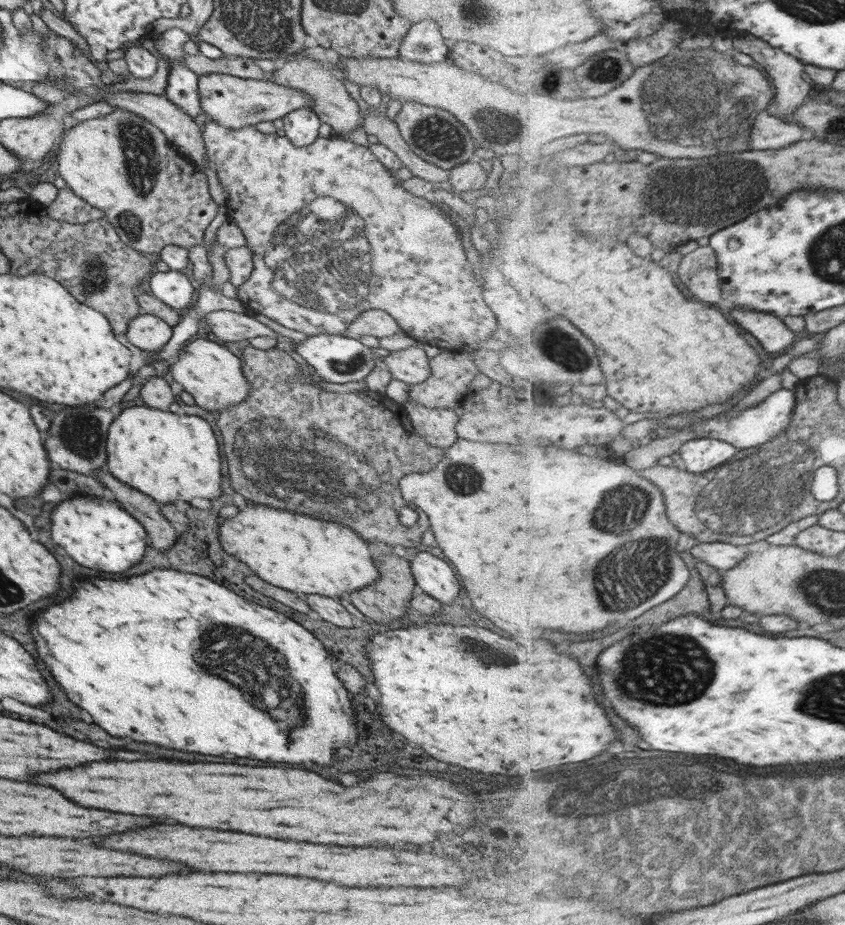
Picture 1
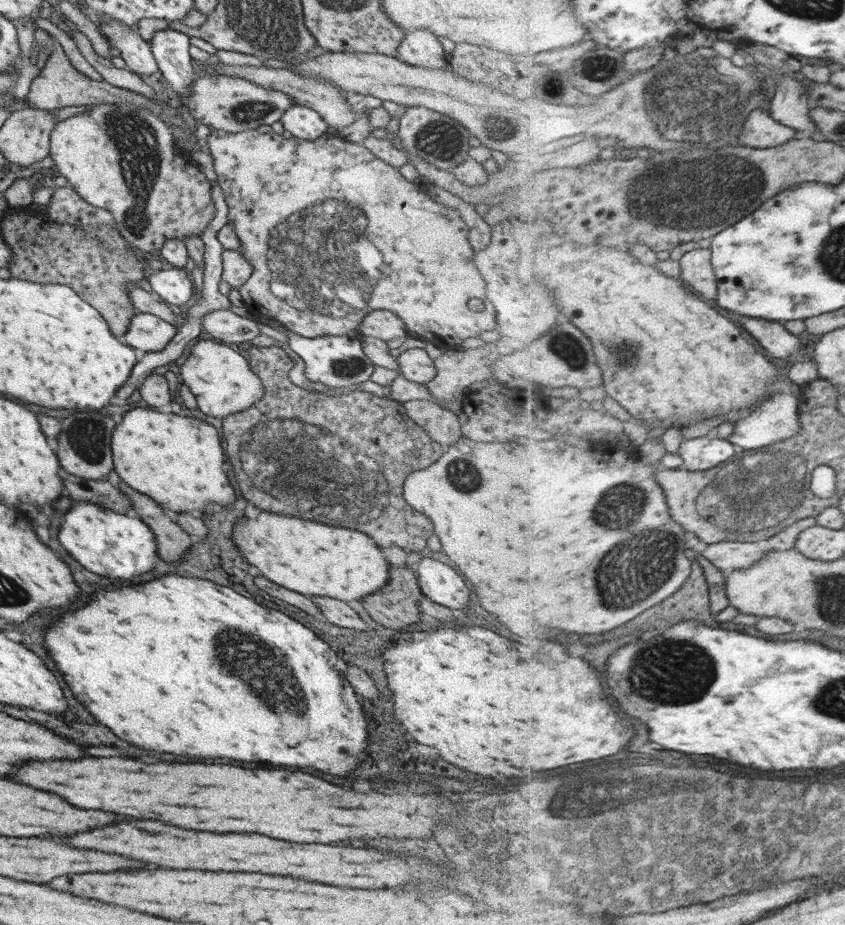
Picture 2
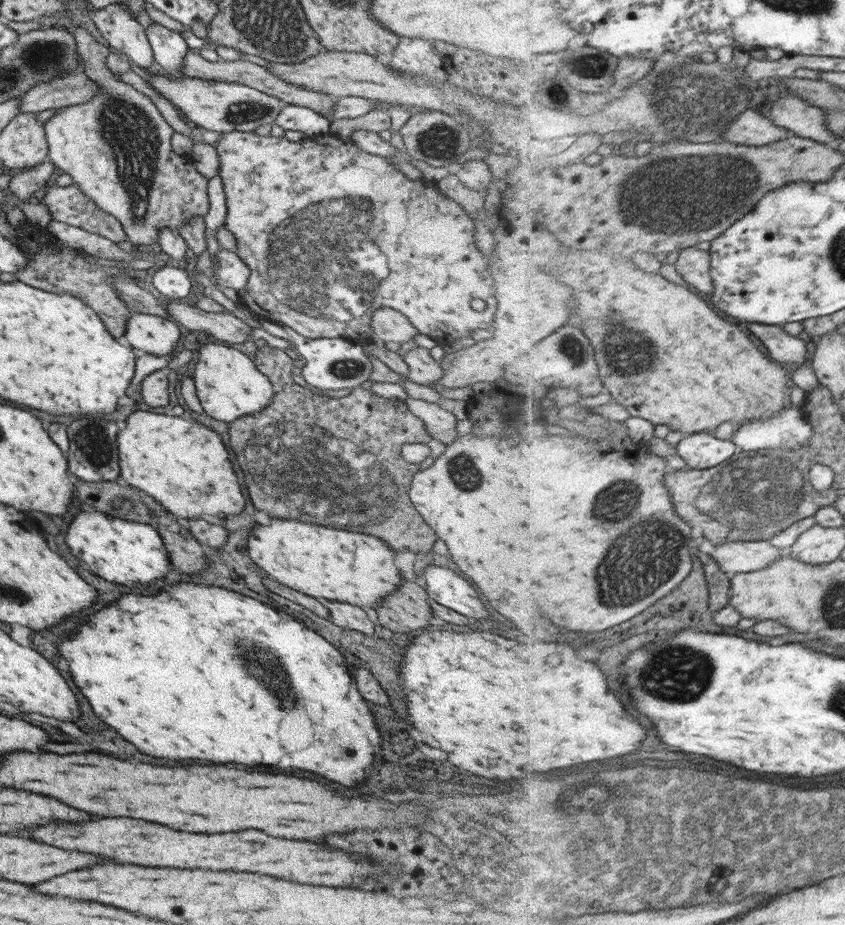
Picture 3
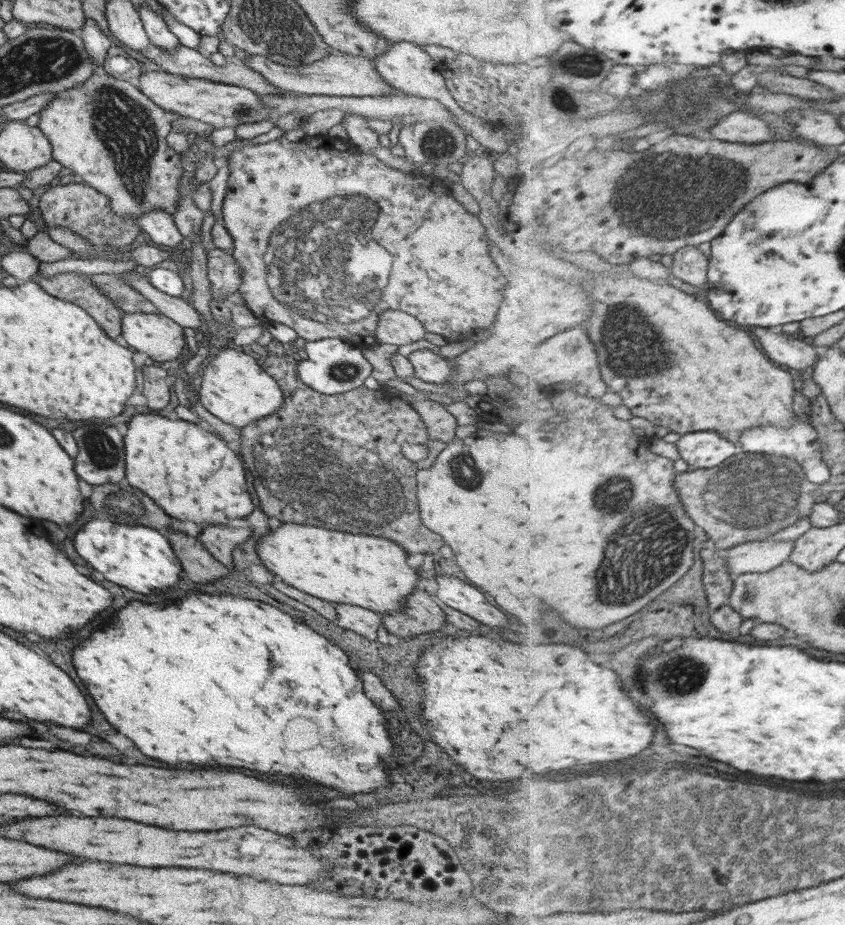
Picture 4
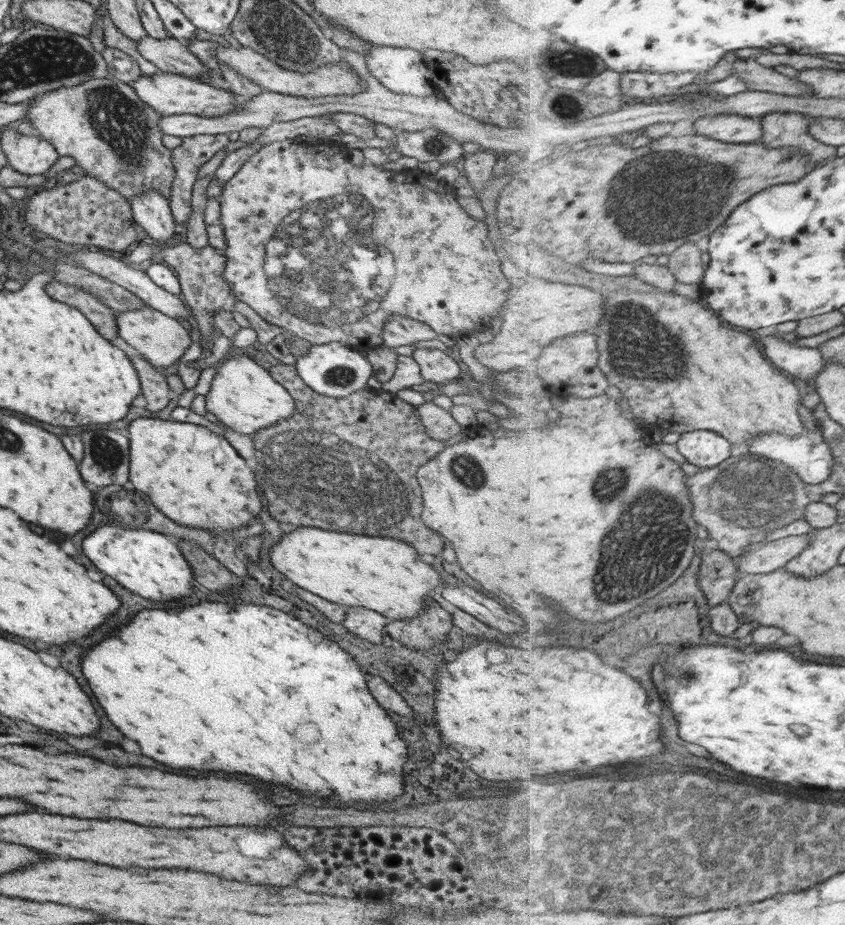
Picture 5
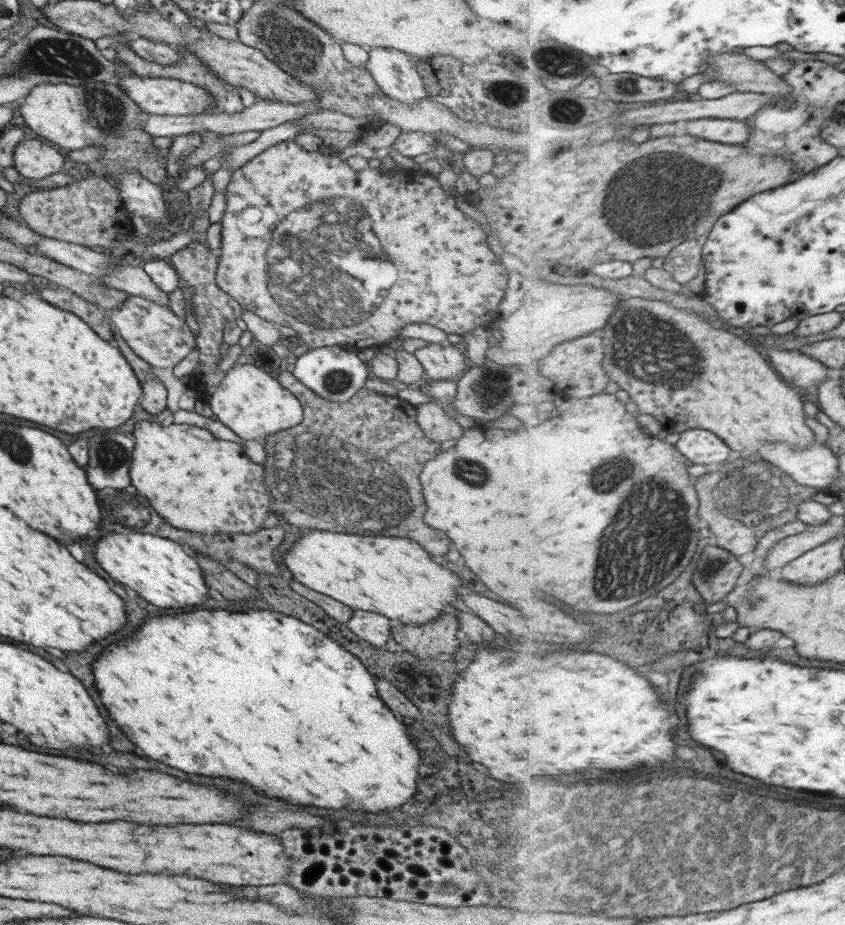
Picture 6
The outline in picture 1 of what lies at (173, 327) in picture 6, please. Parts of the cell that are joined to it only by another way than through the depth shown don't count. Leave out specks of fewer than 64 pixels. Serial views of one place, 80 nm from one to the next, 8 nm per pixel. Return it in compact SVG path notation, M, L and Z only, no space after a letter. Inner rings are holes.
M141 312L133 317L125 333L127 340L140 350L156 352L172 337L172 328L160 318Z

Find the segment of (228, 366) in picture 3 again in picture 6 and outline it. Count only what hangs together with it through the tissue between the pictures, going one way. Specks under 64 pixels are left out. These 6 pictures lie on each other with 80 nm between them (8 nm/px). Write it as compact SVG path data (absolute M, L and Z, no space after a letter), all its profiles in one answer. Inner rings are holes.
M238 364L234 365L226 371L225 376L220 380L220 383L215 386L210 394L207 396L207 402L210 410L216 420L221 422L232 430L239 438L245 440L256 440L262 442L268 436L291 428L302 421L302 408L299 401L286 389L277 382L277 379L269 376L260 368L251 364Z

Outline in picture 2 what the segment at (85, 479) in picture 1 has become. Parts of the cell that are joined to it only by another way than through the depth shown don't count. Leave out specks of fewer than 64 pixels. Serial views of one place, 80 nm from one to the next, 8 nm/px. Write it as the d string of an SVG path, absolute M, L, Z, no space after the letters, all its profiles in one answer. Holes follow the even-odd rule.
M61 468L58 470L57 476L63 485L62 492L73 502L88 502L108 508L113 512L124 513L127 516L138 516L132 509L128 496L106 480L81 479Z

